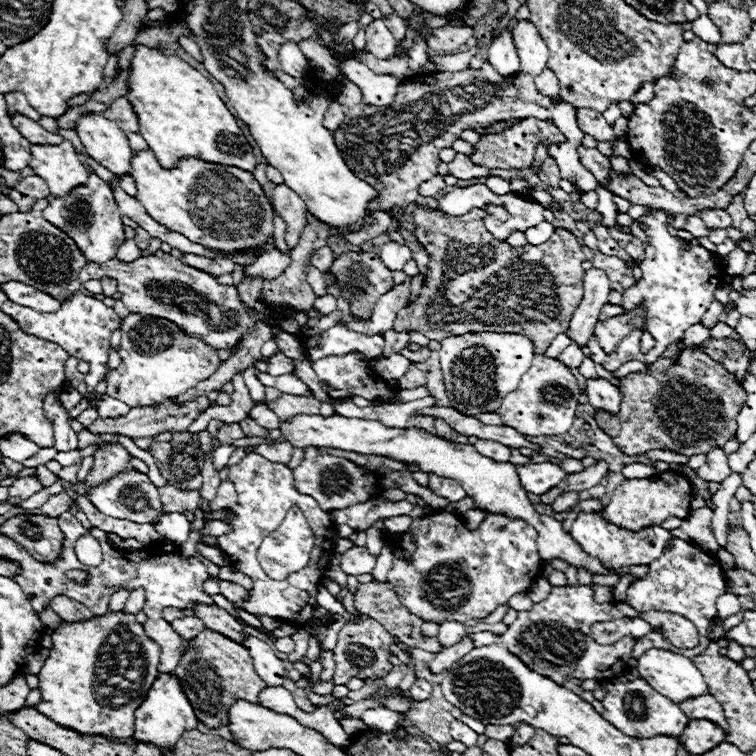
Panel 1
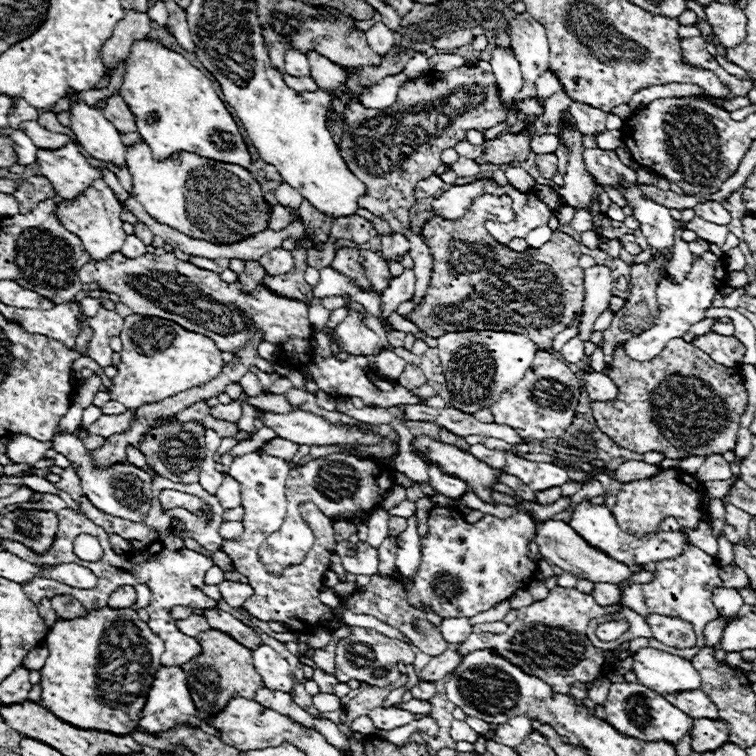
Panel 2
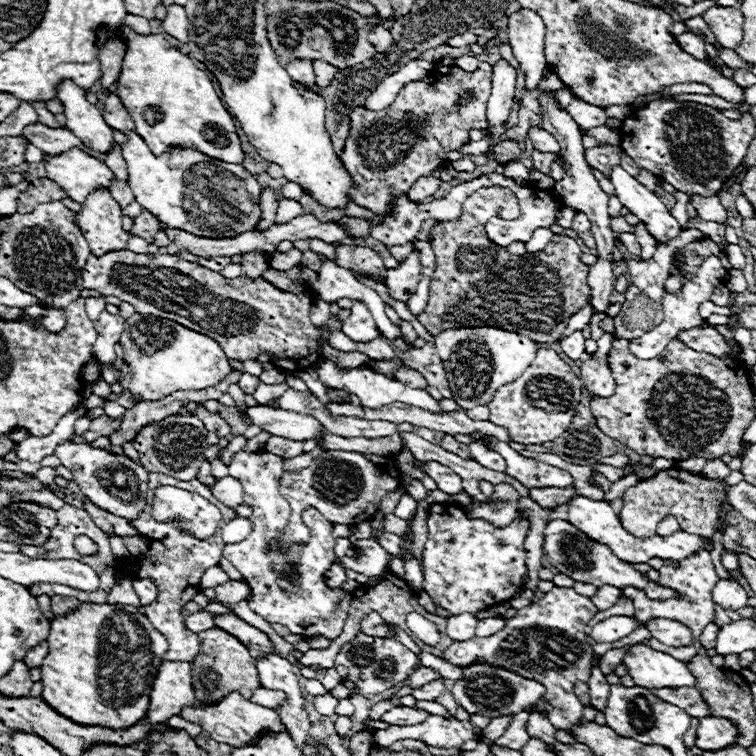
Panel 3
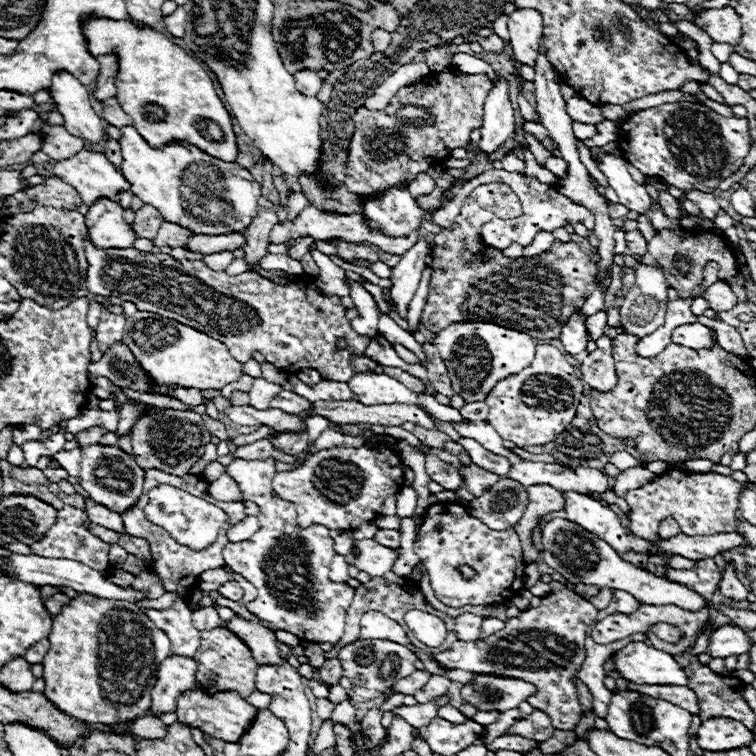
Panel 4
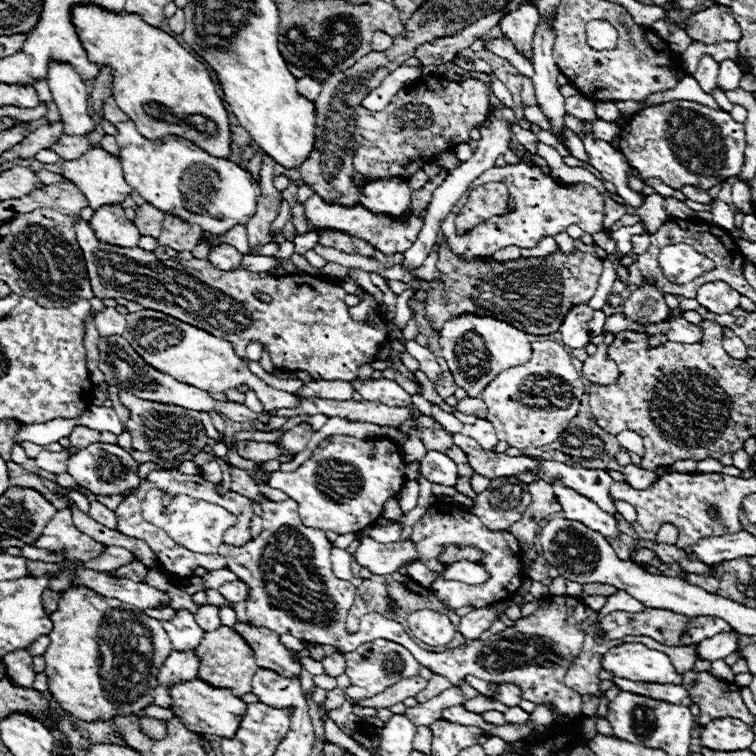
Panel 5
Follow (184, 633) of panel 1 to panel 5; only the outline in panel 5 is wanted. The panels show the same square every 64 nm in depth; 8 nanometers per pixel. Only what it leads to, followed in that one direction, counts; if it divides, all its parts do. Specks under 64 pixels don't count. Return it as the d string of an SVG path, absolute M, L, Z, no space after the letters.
M210 604L202 606L202 608L194 614L194 618L196 618L198 626L200 626L204 632L222 626L222 624L220 624L220 616L218 616L218 608L216 608L216 606L210 606Z

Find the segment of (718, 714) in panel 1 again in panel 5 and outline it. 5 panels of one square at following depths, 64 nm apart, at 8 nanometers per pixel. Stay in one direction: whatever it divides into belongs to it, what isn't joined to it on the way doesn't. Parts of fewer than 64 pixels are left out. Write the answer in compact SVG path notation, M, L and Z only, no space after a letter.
M614 678L614 684L620 686L620 690L624 692L640 692L642 696L652 696L654 700L668 700L672 704L680 704L686 708L692 704L688 690L680 684L648 684L648 682L636 684L624 678Z

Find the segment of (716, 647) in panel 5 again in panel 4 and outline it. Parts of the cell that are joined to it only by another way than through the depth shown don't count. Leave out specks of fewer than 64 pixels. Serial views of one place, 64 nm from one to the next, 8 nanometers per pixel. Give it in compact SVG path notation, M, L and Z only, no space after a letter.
M726 624L722 628L718 628L714 632L714 636L710 638L710 646L708 652L712 654L712 658L728 658L728 656L738 656L748 652L754 646L754 642L748 638L748 634L734 626L734 624Z

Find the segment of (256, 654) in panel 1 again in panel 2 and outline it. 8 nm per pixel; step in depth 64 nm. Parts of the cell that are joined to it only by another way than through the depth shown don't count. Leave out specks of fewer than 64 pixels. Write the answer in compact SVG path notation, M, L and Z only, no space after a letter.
M266 644L256 646L252 650L252 658L254 658L254 668L260 674L260 678L264 680L266 688L284 690L284 692L292 690L294 678L292 678L290 666L270 646L266 646Z

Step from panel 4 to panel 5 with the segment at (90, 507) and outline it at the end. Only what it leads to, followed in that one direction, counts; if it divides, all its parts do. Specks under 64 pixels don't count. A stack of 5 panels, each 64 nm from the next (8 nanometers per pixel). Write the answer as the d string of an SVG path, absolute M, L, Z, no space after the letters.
M98 500L90 502L90 512L88 512L88 516L90 516L92 520L96 520L98 524L102 524L102 526L110 528L110 530L118 530L116 514L114 514L112 510L108 510L104 504L100 504Z

